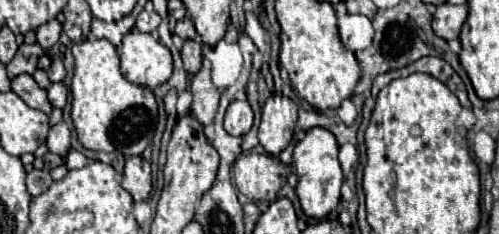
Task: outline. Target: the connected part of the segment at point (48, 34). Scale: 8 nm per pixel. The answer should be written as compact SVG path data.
M57 19L53 21L47 21L43 23L39 29L37 29L37 43L43 47L43 49L51 49L57 41L59 41L59 35L61 35L63 27Z

